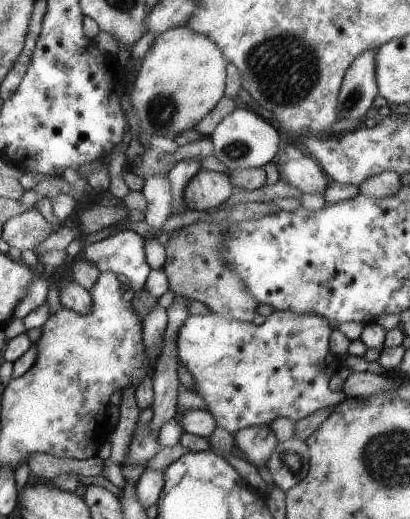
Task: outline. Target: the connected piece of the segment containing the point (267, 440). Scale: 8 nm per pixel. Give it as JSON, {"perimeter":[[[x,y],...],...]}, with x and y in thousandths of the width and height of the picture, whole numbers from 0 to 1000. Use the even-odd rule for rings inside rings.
{"perimeter":[[[651,817],[602,821],[568,836],[571,857],[590,869],[605,892],[622,896],[644,896],[659,865],[676,854]]]}

